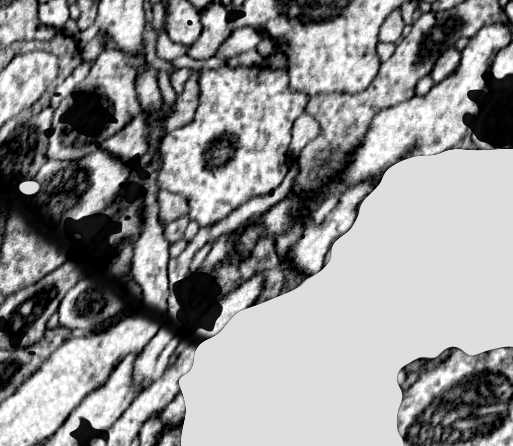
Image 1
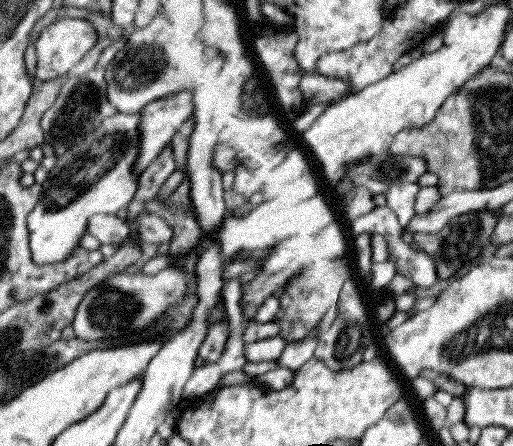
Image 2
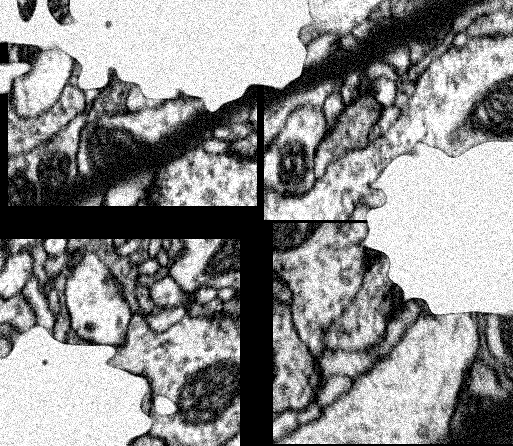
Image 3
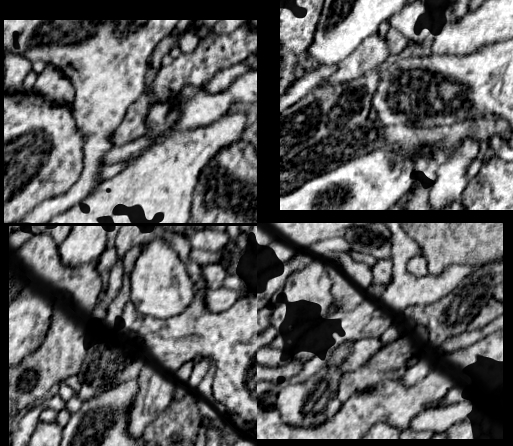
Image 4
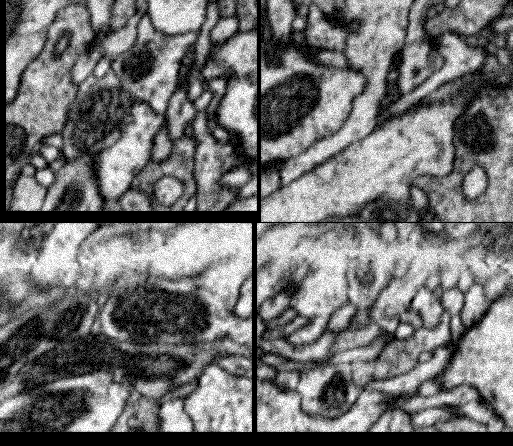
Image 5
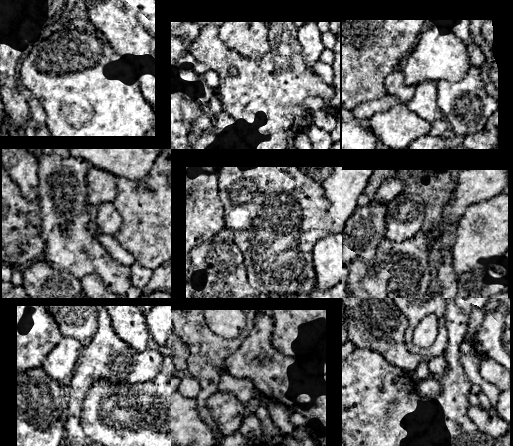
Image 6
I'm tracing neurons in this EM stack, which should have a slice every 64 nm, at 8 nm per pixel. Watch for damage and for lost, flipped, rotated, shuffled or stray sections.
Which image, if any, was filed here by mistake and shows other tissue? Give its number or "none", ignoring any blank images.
6

